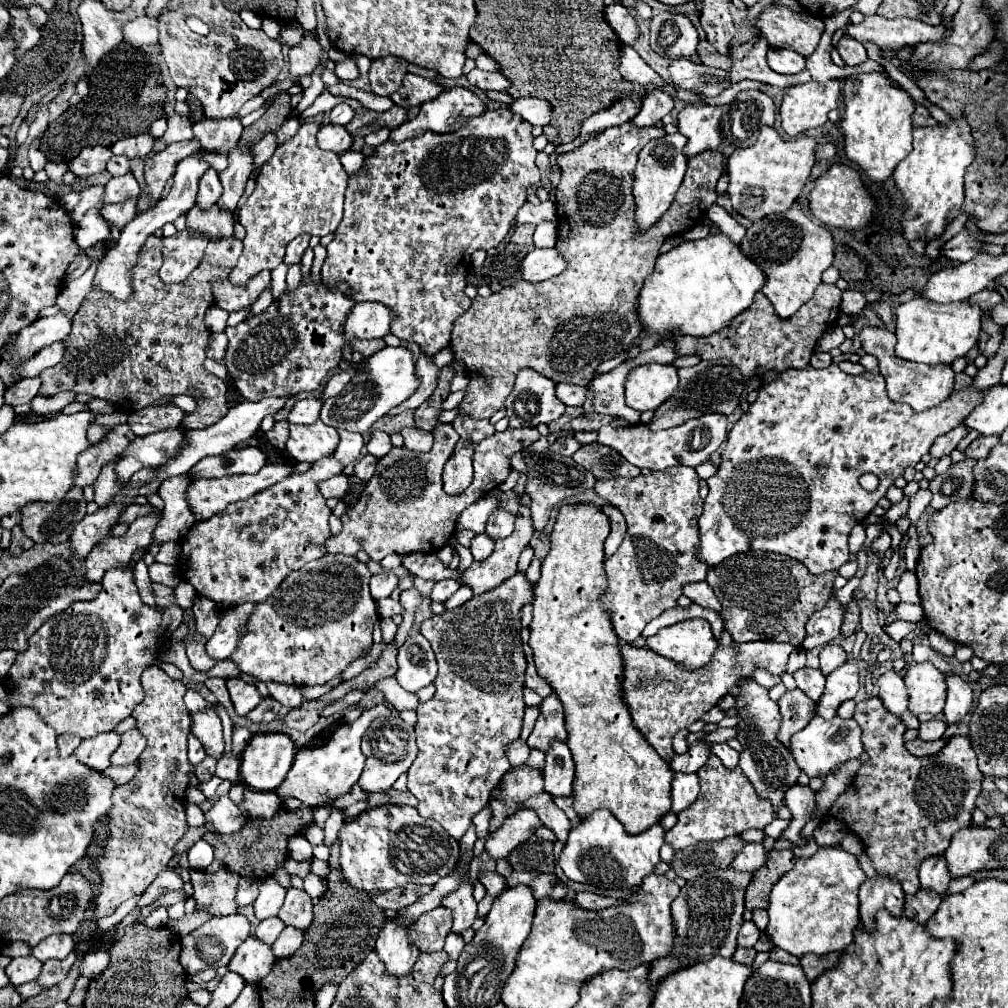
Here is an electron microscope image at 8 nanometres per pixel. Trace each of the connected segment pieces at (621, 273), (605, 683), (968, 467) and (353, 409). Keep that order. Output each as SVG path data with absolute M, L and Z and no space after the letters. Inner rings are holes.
M631 121L613 129L605 129L601 135L589 139L581 147L561 153L561 183L555 189L555 207L559 233L555 249L563 255L567 269L557 277L551 277L537 285L515 285L505 287L499 293L483 299L477 295L471 307L457 317L451 331L451 351L457 361L465 363L465 371L469 377L469 385L465 389L465 397L459 403L459 417L469 415L473 419L489 419L495 411L499 411L505 403L505 397L513 389L513 381L519 369L535 369L555 383L573 383L587 385L593 379L593 373L599 363L617 357L623 349L631 345L631 341L641 333L641 321L637 313L637 295L643 287L643 281L649 273L653 273L655 259L659 255L665 239L681 235L701 223L709 205L715 203L717 179L723 175L725 157L717 151L705 151L697 157L691 157L687 163L687 173L677 191L669 213L649 229L649 233L637 235L637 225L633 225L633 169L637 163L637 153L651 139L663 137L663 127L637 127Z
M577 503L577 505L563 505L559 507L559 515L557 515L557 523L553 527L551 533L551 551L545 557L543 565L541 565L541 579L535 585L535 601L533 601L533 621L529 625L531 631L531 639L529 639L529 647L533 649L535 655L535 665L537 665L537 673L539 677L543 677L551 689L555 691L555 695L561 699L563 703L563 713L565 713L565 729L567 729L567 747L573 753L573 761L575 761L575 781L573 781L573 809L577 811L579 817L585 817L597 809L609 809L625 827L627 833L641 833L645 829L649 829L653 823L659 823L661 817L665 813L671 811L671 781L673 781L673 771L669 767L669 763L657 755L657 751L651 749L651 745L643 739L643 735L635 729L635 725L631 723L631 715L629 715L629 707L623 701L623 693L621 693L621 683L623 683L623 659L621 659L621 651L619 651L619 637L613 633L613 625L611 625L611 617L609 611L603 607L601 603L601 595L607 589L607 575L603 571L603 561L605 561L605 553L603 553L603 543L609 535L609 517L605 517L605 513L595 507L593 503Z
M965 459L959 463L951 463L951 467L943 475L935 475L929 483L933 493L931 507L943 509L951 501L963 501L971 497L973 489L973 459Z
M385 347L365 361L365 369L353 377L337 397L329 397L321 407L321 421L335 429L347 429L355 433L367 433L369 427L381 419L389 409L409 399L417 389L415 365L411 353L405 347Z

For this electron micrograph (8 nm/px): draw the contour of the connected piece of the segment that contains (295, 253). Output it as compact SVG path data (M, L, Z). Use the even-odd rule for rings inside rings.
M301 235L301 237L295 237L289 245L287 245L287 253L285 253L285 259L283 263L285 265L293 265L293 263L299 263L301 261L301 255L305 253L305 249L309 247L309 235Z

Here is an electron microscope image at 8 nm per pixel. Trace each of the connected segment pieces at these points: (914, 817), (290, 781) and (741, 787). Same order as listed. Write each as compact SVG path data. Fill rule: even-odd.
M879 697L857 703L853 719L863 729L861 741L865 753L871 759L869 763L859 767L853 783L847 787L845 793L837 797L835 805L829 809L829 815L843 821L849 831L861 837L865 853L869 855L877 873L889 875L891 879L899 881L907 895L917 893L917 887L921 887L917 877L921 861L931 855L943 855L953 833L961 827L971 825L971 811L975 807L975 797L979 795L983 781L983 773L977 769L977 755L971 747L969 737L953 735L939 753L929 757L913 757L903 743L905 725L901 723L901 717L889 713Z
M379 704L355 719L351 723L339 725L327 739L327 741L335 741L333 745L321 745L321 747L303 747L297 751L293 765L285 777L285 781L281 783L281 787L277 787L277 795L281 799L287 797L297 797L303 805L307 807L321 807L321 805L331 805L335 797L339 797L341 793L351 791L351 787L357 783L361 769L365 765L365 755L361 753L361 740L365 731L373 719L377 717L387 718L391 715L391 711L384 704Z
M709 753L707 763L697 771L697 775L699 775L699 783L701 783L697 801L691 807L683 809L677 815L677 819L679 819L677 825L665 833L665 841L675 851L695 845L699 841L721 841L731 835L741 835L747 829L763 829L767 823L771 823L775 819L773 807L765 799L757 797L753 785L741 773L739 767L727 769L719 761L719 757Z

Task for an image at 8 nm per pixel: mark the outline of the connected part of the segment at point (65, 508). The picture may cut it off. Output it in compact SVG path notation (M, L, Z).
M79 487L69 489L69 493L59 503L33 503L21 509L23 535L35 543L65 543L73 525L85 517L85 497Z

